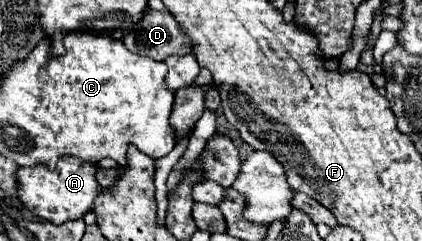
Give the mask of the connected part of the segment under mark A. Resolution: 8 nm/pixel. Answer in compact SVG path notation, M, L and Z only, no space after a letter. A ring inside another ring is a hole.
M61 157L55 169L47 169L45 165L21 167L19 169L19 199L37 217L55 225L69 219L81 219L87 211L91 211L95 197L103 191L103 187L95 179L95 173L97 173L97 165L79 161L75 157Z

